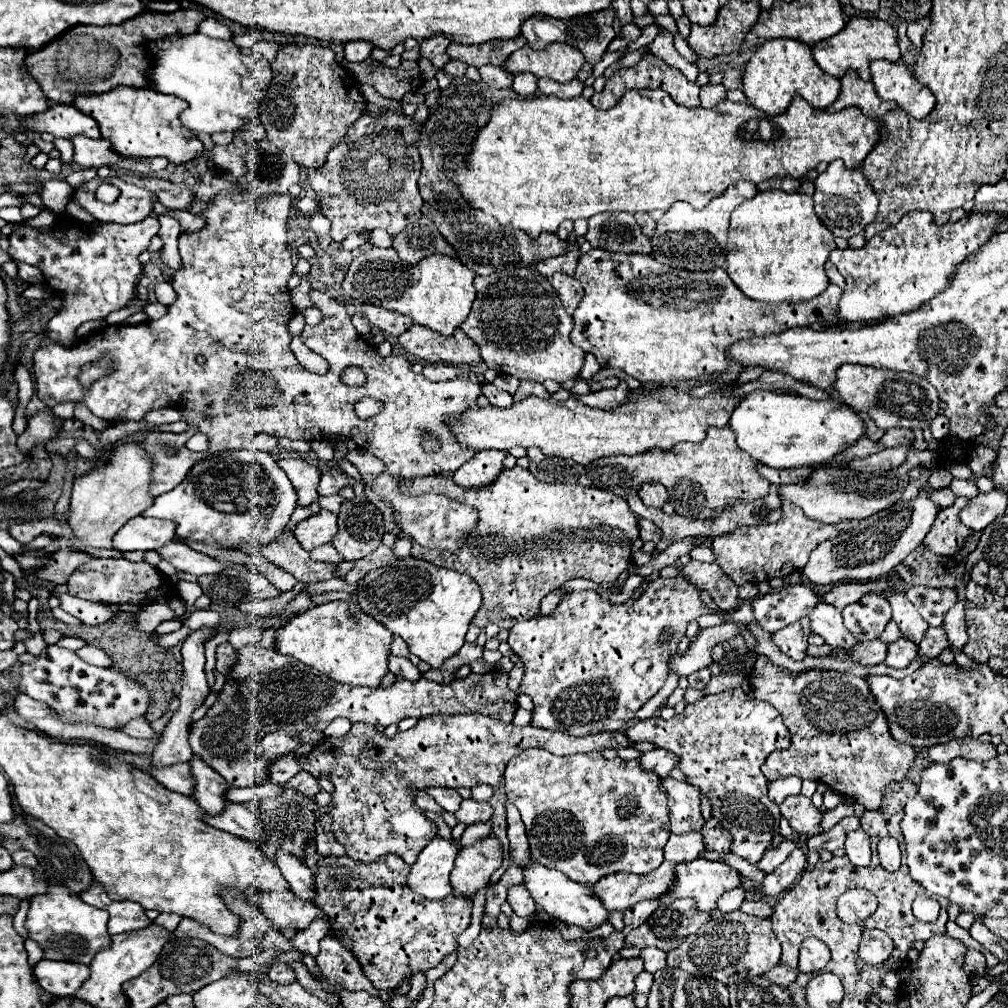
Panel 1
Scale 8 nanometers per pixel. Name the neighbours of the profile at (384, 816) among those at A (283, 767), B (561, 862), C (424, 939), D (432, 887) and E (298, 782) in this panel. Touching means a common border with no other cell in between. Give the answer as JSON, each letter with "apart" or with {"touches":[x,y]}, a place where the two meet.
{"A":{"touches":[299,761]},"B":{"touches":[548,751]},"C":{"touches":[378,857]},"D":{"touches":[422,849]},"E":{"touches":[310,773]}}

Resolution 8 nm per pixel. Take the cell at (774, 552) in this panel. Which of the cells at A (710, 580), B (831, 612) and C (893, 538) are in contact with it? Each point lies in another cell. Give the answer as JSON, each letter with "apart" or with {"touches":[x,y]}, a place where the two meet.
{"A":{"touches":[726,575]},"B":"apart","C":{"touches":[816,547]}}

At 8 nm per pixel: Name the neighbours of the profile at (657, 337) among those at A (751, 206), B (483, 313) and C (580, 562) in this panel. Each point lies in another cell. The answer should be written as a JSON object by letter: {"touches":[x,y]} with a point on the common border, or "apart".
{"A":{"touches":[765,301]},"B":{"touches":[570,338]},"C":"apart"}

